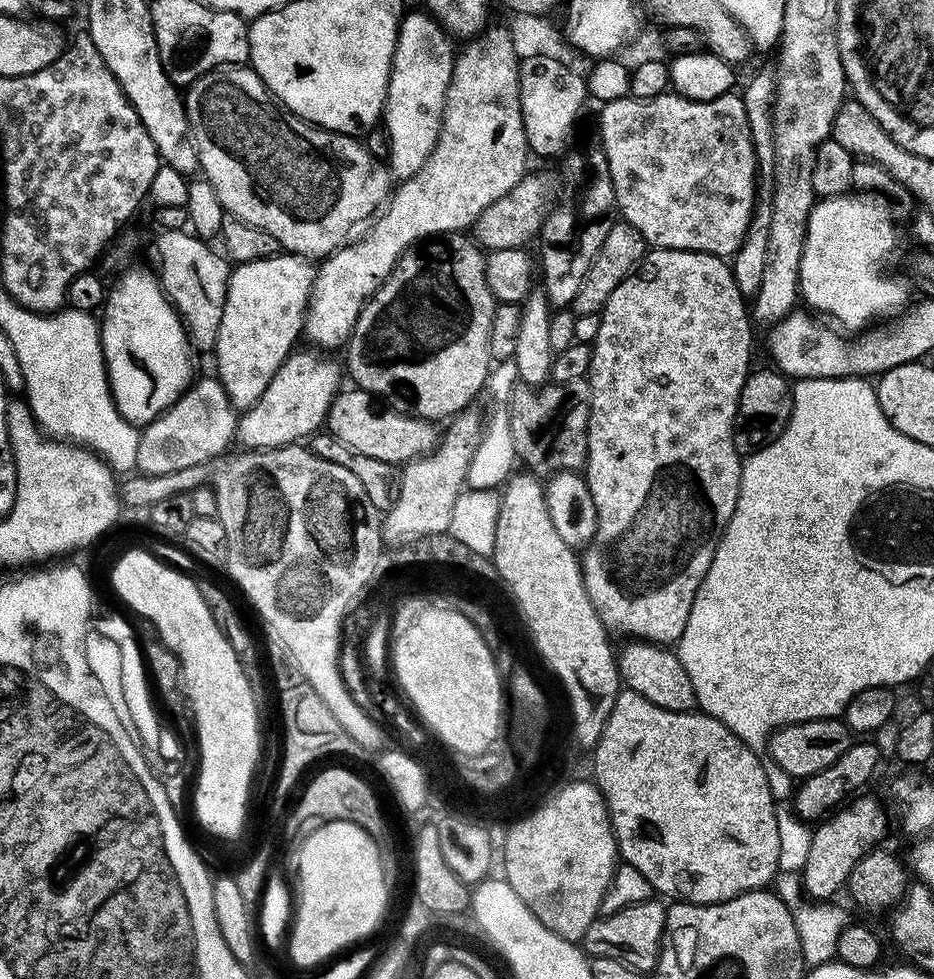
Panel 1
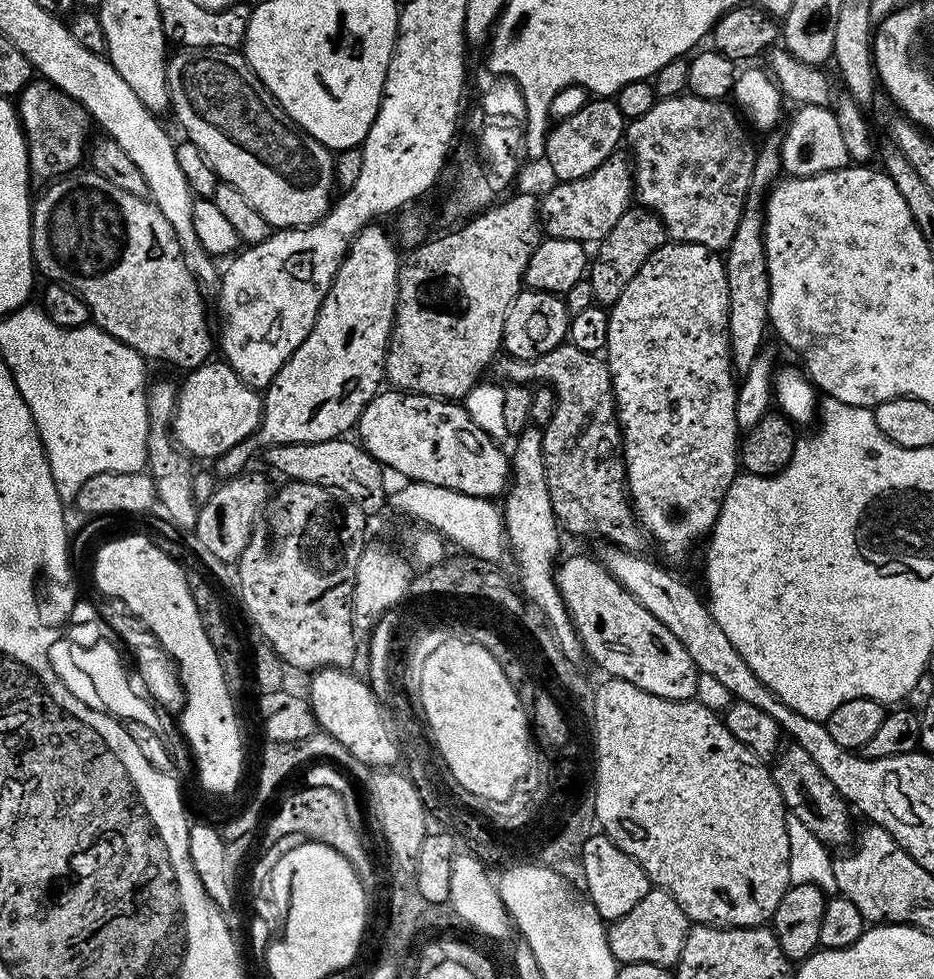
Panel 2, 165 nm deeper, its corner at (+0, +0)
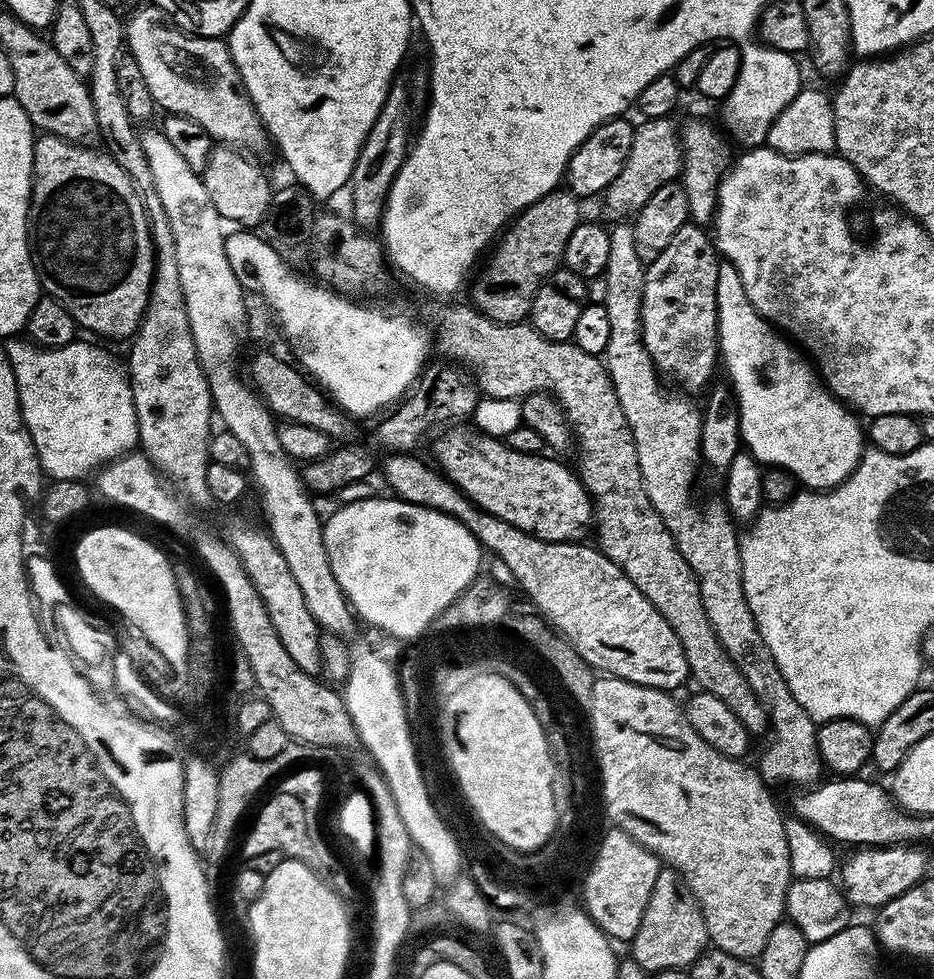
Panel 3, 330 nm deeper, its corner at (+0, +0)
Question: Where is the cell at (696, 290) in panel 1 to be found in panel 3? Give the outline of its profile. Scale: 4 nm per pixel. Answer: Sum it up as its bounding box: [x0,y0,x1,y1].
[640,222,721,393]

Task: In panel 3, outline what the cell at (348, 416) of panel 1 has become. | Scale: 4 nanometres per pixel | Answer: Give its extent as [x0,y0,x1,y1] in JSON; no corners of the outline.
[431,426,594,542]

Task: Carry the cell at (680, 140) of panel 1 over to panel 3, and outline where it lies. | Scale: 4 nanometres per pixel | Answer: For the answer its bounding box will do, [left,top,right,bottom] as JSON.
[678,120,734,226]

